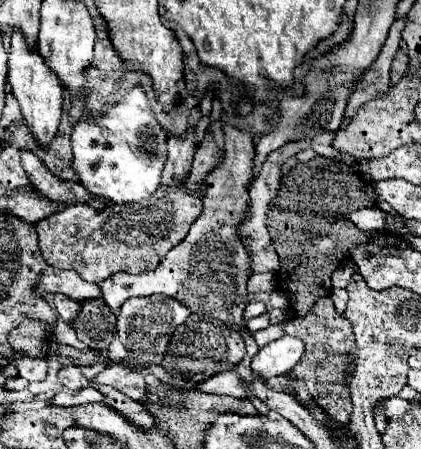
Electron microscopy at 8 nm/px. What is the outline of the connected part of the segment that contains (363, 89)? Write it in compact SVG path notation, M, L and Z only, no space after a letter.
M405 18L403 20L395 20L391 24L389 36L387 36L387 40L385 40L385 44L381 48L381 54L375 60L375 64L365 72L365 76L357 84L355 92L351 94L347 110L345 110L345 116L353 118L361 104L365 104L365 102L373 100L377 94L389 90L389 68L391 68L391 60L393 60L393 56L395 56L395 52L399 48L403 28L405 28Z

